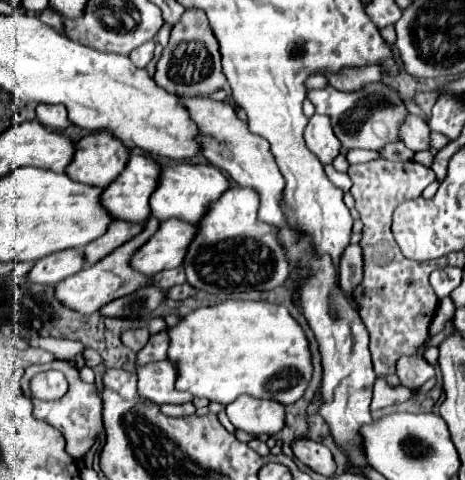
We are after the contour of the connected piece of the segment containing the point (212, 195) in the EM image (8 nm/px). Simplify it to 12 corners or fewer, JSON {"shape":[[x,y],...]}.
{"shape":[[211,164],[163,166],[149,200],[159,222],[195,224],[229,180]]}

